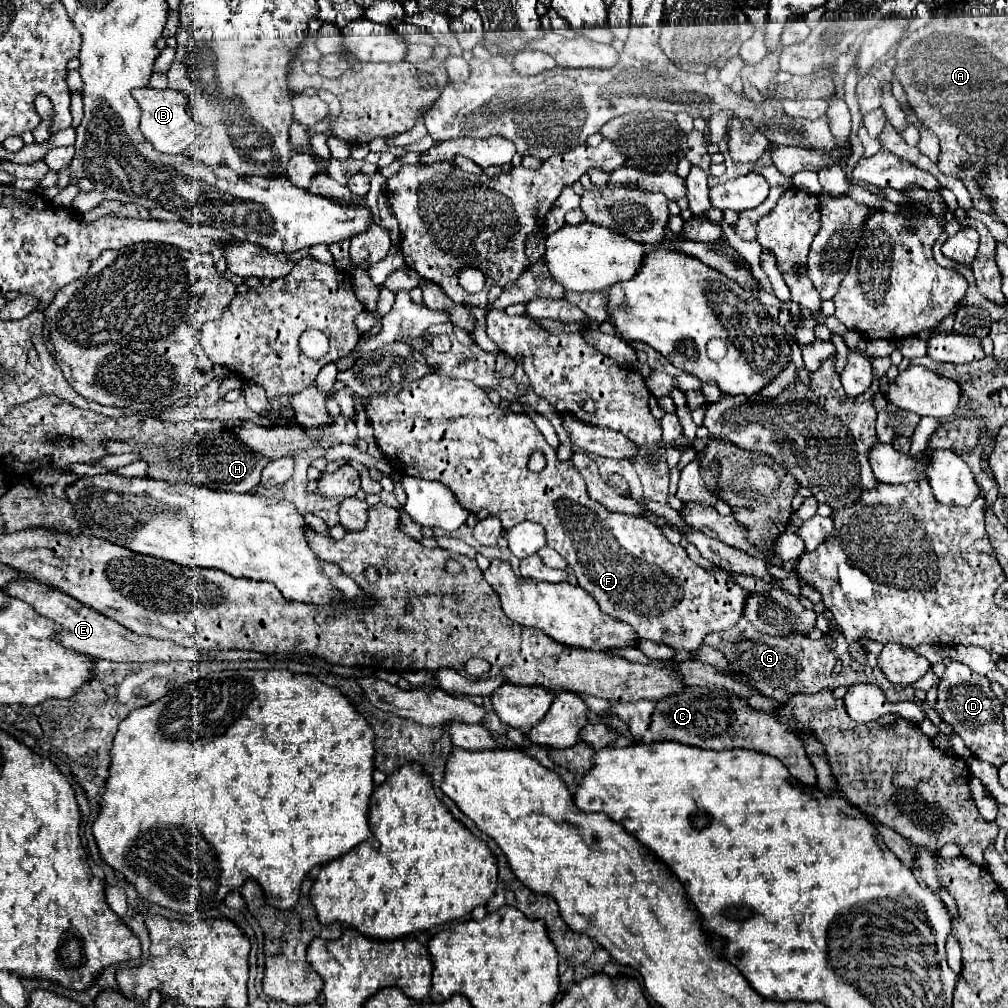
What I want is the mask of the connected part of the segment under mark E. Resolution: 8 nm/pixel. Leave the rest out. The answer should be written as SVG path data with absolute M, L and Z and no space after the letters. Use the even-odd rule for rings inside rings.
M34 579L32 581L14 581L12 585L6 585L2 591L10 597L22 599L32 609L36 609L36 613L40 613L42 617L56 621L60 625L60 629L54 633L54 637L64 647L68 647L76 653L84 653L84 655L90 655L96 659L110 659L110 661L180 661L180 659L202 661L200 651L196 651L196 649L188 649L188 647L176 645L172 641L136 635L130 629L122 627L120 623L116 623L116 621L104 617L102 613L82 605L74 597L68 597L66 593L56 591L52 587L46 587L44 583L38 583Z

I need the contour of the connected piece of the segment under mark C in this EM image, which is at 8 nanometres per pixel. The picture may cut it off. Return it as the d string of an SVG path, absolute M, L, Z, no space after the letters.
M684 687L680 693L664 697L664 701L656 701L654 713L650 717L650 733L654 741L668 739L700 749L754 749L768 753L772 757L778 757L798 781L812 787L816 785L816 773L802 741L776 717L750 707L742 697L736 697L734 691L724 693L724 689Z

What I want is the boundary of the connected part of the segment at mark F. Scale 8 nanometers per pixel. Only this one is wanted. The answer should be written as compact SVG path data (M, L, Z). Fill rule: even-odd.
M428 373L412 381L396 397L370 397L366 413L378 445L396 473L444 483L456 493L462 507L472 513L486 509L490 515L496 515L506 529L518 525L518 519L540 523L546 529L548 547L556 549L568 561L578 585L598 601L600 611L628 623L642 639L664 643L672 649L696 651L708 633L730 629L740 621L750 591L740 587L728 571L718 565L712 569L696 565L682 545L672 545L648 519L612 513L598 501L592 501L572 461L556 461L556 451L546 443L530 415L510 409L500 411L500 407L488 399L488 393L472 381ZM536 449L546 455L546 467L540 473L528 469L528 459Z

